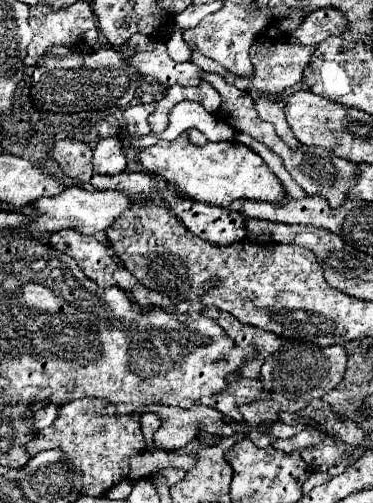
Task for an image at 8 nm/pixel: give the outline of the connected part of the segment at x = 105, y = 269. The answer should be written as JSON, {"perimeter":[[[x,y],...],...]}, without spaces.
{"perimeter":[[[75,229],[57,231],[53,233],[51,241],[55,245],[61,245],[61,249],[77,261],[79,269],[99,287],[107,289],[115,285],[113,273],[117,271],[117,261],[109,255],[105,243],[97,241],[91,235],[83,235]]]}

